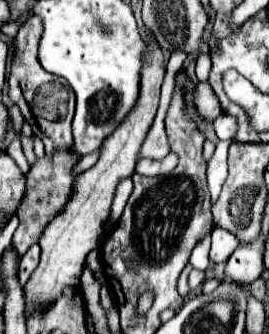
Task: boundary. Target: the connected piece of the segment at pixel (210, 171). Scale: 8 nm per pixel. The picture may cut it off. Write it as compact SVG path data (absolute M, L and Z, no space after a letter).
M217 142L217 148L211 156L211 160L207 162L207 180L209 180L209 192L211 192L211 200L215 202L221 186L227 178L227 150L229 150L231 142Z

